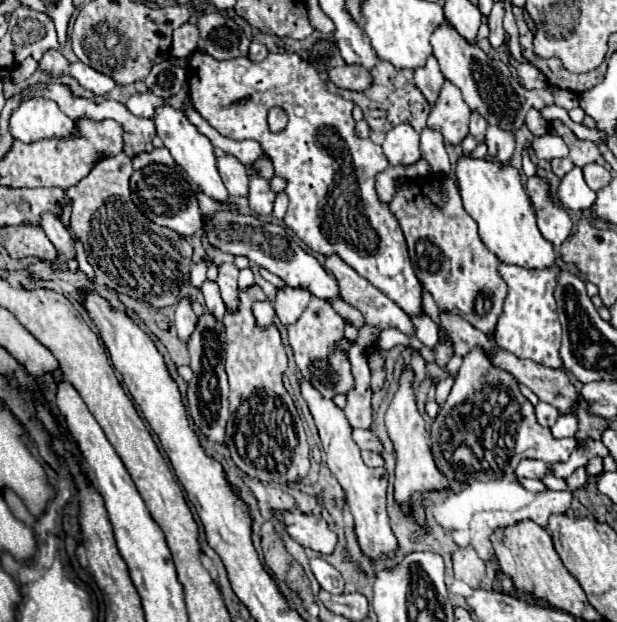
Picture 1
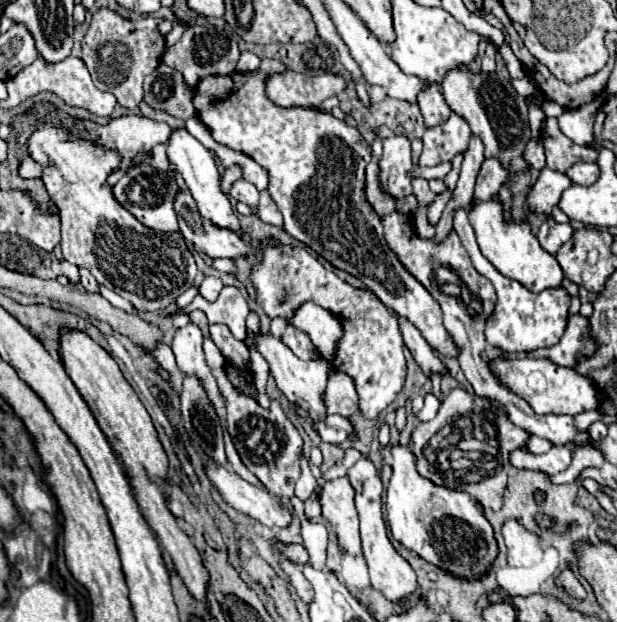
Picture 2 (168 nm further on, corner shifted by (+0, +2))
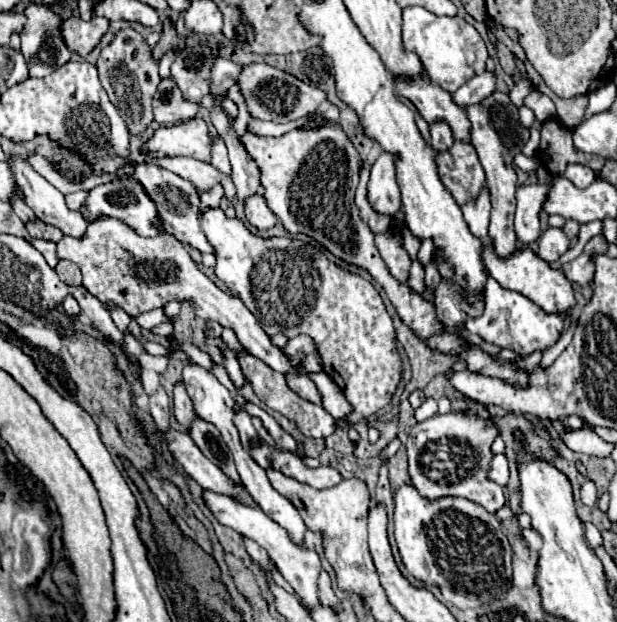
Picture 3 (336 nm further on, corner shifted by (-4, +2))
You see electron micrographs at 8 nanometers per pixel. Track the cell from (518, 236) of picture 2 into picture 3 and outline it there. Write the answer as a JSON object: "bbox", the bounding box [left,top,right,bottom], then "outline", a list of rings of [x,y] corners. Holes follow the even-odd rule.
{"bbox":[484,245,576,315],"outline":[[[486,245],[484,247],[484,265],[486,265],[488,273],[500,283],[500,287],[516,291],[516,293],[528,297],[532,303],[542,307],[546,313],[568,315],[570,309],[576,305],[572,283],[564,277],[564,273],[560,273],[558,269],[552,269],[546,261],[542,261],[530,249],[514,253],[510,259],[498,259],[496,253],[494,253],[494,247]]]}

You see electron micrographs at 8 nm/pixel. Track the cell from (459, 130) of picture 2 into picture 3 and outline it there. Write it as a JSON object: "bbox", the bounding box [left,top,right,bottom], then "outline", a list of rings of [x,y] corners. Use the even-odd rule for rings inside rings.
{"bbox":[436,141,484,205],"outline":[[[456,141],[450,151],[436,155],[436,163],[442,183],[458,205],[478,197],[484,185],[484,171],[472,145]]]}

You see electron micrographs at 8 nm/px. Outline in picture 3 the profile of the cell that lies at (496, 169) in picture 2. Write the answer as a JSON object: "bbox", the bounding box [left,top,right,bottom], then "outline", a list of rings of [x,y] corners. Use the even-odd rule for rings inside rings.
{"bbox":[462,187,490,241],"outline":[[[484,187],[482,193],[478,195],[478,199],[468,201],[466,205],[462,205],[462,213],[464,213],[464,221],[468,223],[470,231],[480,237],[482,241],[488,241],[488,221],[490,221],[490,195],[488,189]]]}

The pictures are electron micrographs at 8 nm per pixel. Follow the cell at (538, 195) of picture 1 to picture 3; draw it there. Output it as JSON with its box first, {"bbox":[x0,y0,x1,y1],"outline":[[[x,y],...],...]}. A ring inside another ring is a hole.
{"bbox":[538,229,570,263],"outline":[[[548,229],[538,239],[538,257],[546,263],[554,263],[568,251],[568,245],[570,241],[562,229]]]}

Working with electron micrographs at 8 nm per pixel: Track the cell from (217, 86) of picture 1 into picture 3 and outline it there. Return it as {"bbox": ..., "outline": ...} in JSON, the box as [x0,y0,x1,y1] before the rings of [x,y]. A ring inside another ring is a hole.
{"bbox":[242,123,528,387],"outline":[[[332,123],[318,129],[292,129],[282,137],[258,137],[246,133],[242,139],[248,155],[256,161],[260,169],[260,183],[266,189],[264,199],[272,213],[282,221],[284,229],[290,233],[304,233],[318,243],[322,243],[330,253],[346,263],[364,267],[386,291],[392,305],[396,307],[400,319],[428,341],[430,347],[444,353],[460,353],[468,363],[470,371],[492,375],[504,379],[516,387],[524,387],[528,373],[518,373],[510,361],[494,359],[492,355],[466,347],[454,333],[444,333],[442,323],[436,317],[436,309],[422,295],[412,293],[404,283],[398,283],[386,269],[378,249],[374,247],[374,233],[360,219],[358,207],[354,205],[354,191],[358,185],[360,157],[340,125]]]}

